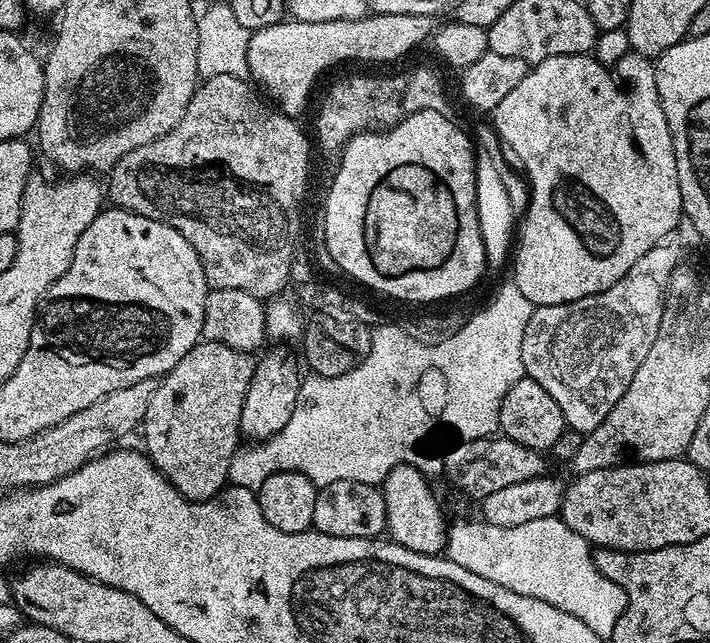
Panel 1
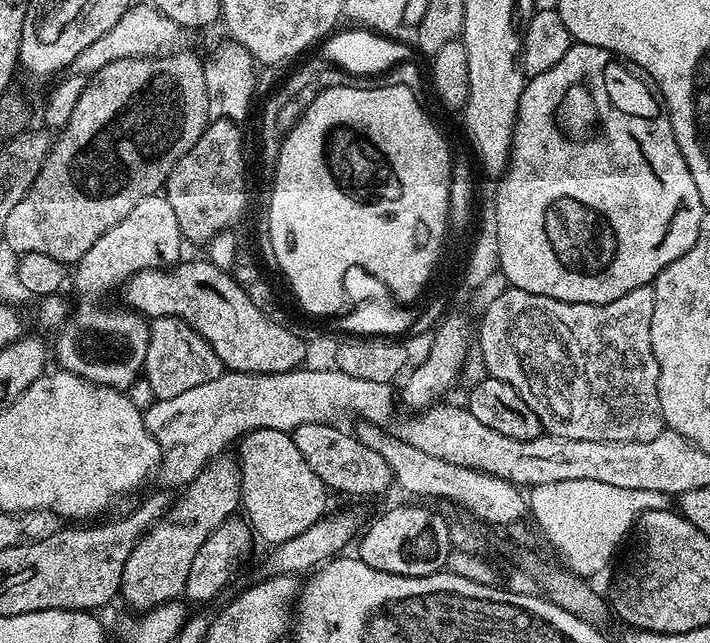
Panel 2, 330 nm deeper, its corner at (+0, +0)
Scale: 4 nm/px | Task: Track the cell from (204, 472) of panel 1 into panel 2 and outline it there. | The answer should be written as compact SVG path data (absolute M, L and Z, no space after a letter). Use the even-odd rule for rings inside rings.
M228 454L209 461L204 469L188 484L180 496L171 501L162 519L156 521L134 546L122 570L119 595L136 614L150 611L159 604L175 601L184 596L186 577L190 575L190 562L206 538L222 522L237 515L240 503L240 466Z

